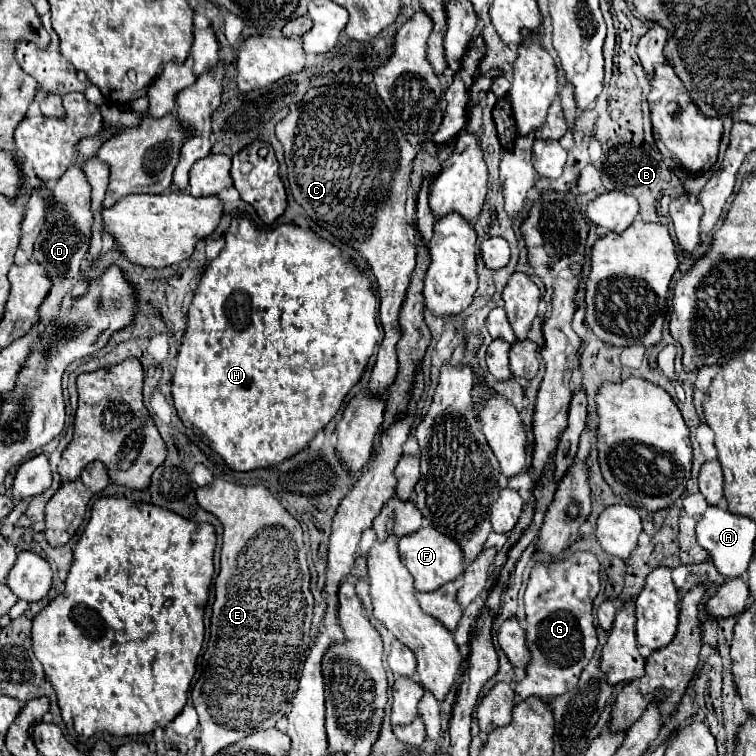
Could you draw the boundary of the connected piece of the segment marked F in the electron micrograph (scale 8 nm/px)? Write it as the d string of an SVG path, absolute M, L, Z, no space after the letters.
M421 527L419 531L401 537L399 553L403 565L409 569L409 573L415 579L417 591L435 591L445 583L461 577L461 573L465 571L463 549L459 547L459 543L455 543L455 539L447 539L447 535L435 531L435 527Z

